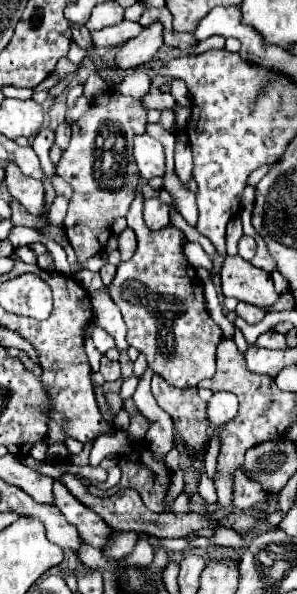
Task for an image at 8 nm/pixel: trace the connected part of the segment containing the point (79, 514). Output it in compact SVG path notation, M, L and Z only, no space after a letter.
M55 480L53 484L53 496L55 496L53 504L63 512L69 524L75 524L75 528L79 528L83 542L95 548L103 548L111 532L103 518L91 512L91 508L87 508L85 504L79 504L79 500L59 480Z

